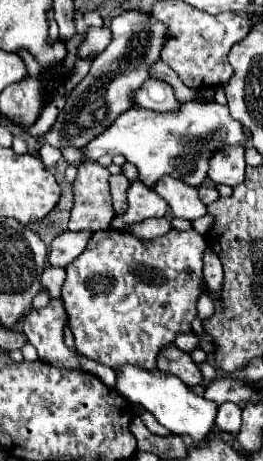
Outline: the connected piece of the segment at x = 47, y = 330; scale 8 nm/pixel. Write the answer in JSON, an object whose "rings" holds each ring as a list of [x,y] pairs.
{"rings":[[[51,300],[45,308],[41,310],[31,310],[27,314],[27,318],[23,320],[23,332],[27,334],[29,342],[37,348],[37,354],[39,354],[39,360],[55,366],[55,368],[75,368],[75,370],[83,370],[83,372],[91,372],[93,376],[99,376],[99,380],[103,380],[103,384],[107,384],[109,388],[115,388],[115,380],[117,380],[117,374],[115,370],[95,362],[95,360],[89,360],[87,356],[79,354],[77,350],[69,350],[63,342],[63,326],[67,322],[67,314],[65,314],[65,308],[63,308],[63,300]]]}

